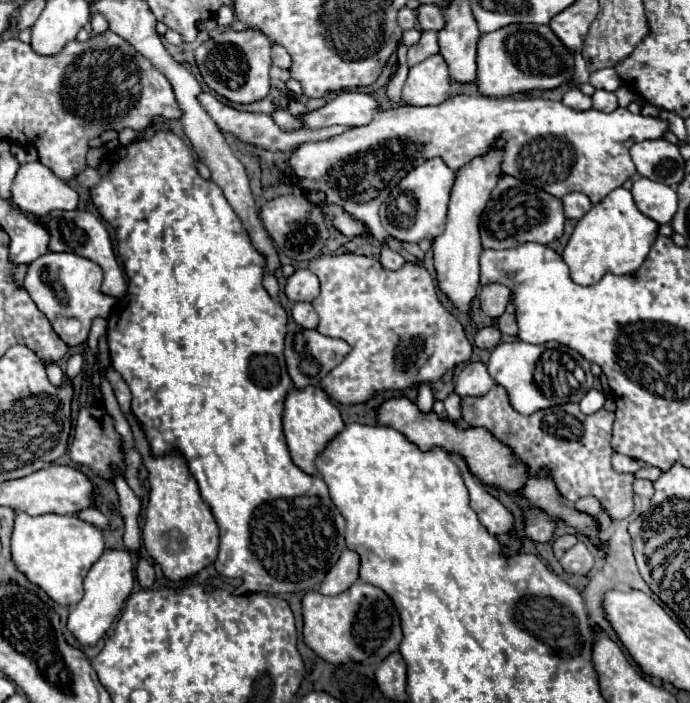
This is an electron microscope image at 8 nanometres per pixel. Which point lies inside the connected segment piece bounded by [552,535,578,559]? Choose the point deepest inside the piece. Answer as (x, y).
(562, 544)

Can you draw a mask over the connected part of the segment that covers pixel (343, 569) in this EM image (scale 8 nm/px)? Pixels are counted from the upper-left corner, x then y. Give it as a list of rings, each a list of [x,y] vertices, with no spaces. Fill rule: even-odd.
[[[344,549],[338,563],[326,573],[324,581],[320,583],[320,593],[324,593],[324,595],[342,593],[352,583],[358,581],[358,569],[360,569],[360,557],[354,551]]]

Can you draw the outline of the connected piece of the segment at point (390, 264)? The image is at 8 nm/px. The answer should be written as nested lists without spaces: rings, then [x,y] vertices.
[[[382,249],[382,255],[380,255],[380,263],[386,267],[386,269],[400,269],[404,265],[404,259],[398,253],[390,251],[390,249]]]

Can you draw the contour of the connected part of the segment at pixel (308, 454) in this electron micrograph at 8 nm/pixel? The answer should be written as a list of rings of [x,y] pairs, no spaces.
[[[306,387],[302,391],[292,389],[284,401],[284,435],[290,449],[292,461],[308,475],[316,475],[314,461],[324,451],[324,445],[344,429],[344,421],[340,417],[340,411],[330,403],[328,395],[318,387]]]

